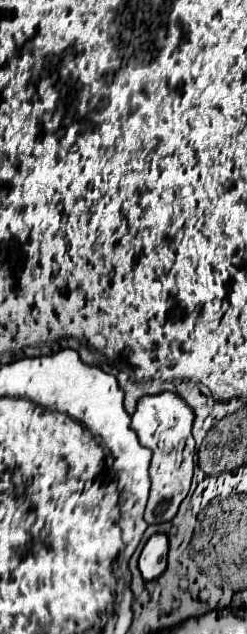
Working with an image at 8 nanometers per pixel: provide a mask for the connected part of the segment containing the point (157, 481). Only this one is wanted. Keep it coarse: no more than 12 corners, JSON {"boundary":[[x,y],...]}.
{"boundary":[[147,395],[133,429],[153,451],[149,525],[171,521],[189,493],[193,411]]}

